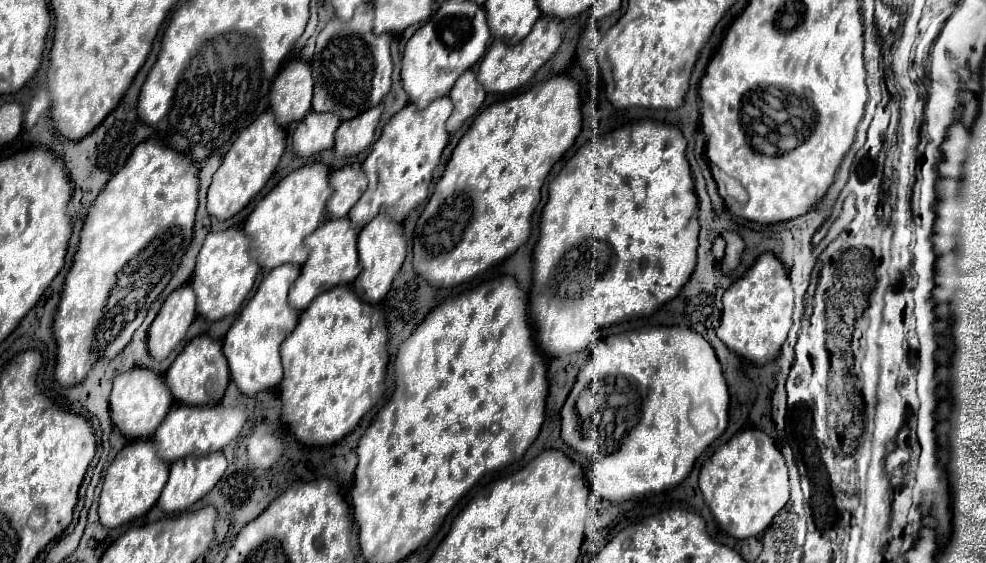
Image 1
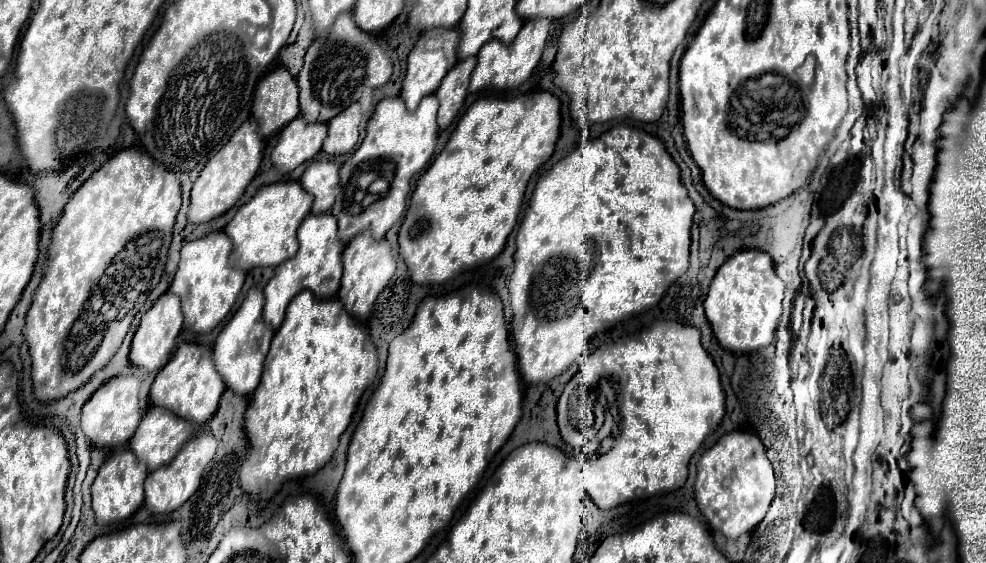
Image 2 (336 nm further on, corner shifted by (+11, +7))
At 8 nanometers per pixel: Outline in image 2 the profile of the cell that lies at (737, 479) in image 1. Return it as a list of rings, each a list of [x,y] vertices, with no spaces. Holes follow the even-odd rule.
[[[730,432],[730,434],[722,436],[708,452],[702,454],[702,458],[698,462],[698,478],[696,478],[694,490],[696,490],[698,508],[704,514],[706,522],[710,524],[712,530],[718,530],[726,538],[732,538],[732,540],[754,530],[760,524],[760,520],[766,516],[770,502],[774,498],[774,490],[776,490],[774,470],[772,470],[770,460],[766,458],[766,448],[764,448],[762,440],[750,432]]]

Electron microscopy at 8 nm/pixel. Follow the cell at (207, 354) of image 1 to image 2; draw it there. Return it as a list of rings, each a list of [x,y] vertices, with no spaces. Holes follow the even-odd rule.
[[[182,344],[152,382],[150,400],[152,404],[168,408],[170,412],[176,412],[176,416],[184,416],[184,420],[192,420],[192,424],[200,426],[214,416],[222,392],[224,382],[212,364],[212,350],[202,344]]]

